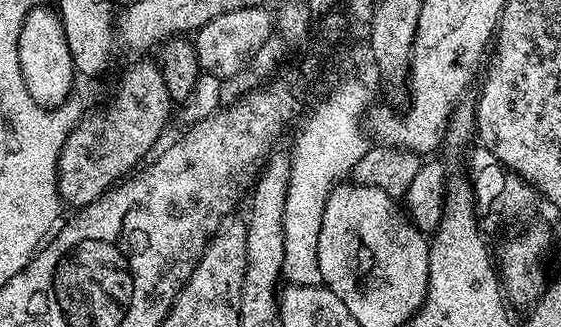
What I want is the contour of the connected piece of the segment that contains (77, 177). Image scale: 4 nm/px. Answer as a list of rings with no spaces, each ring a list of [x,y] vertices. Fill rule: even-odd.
[[[136,59],[117,77],[123,82],[123,88],[120,88],[114,108],[111,108],[111,115],[80,119],[61,150],[57,166],[57,190],[64,205],[83,208],[85,201],[91,200],[112,176],[118,176],[136,160],[140,152],[144,152],[167,115],[167,106],[172,98],[165,81],[159,79],[159,74],[150,64],[143,64]]]

